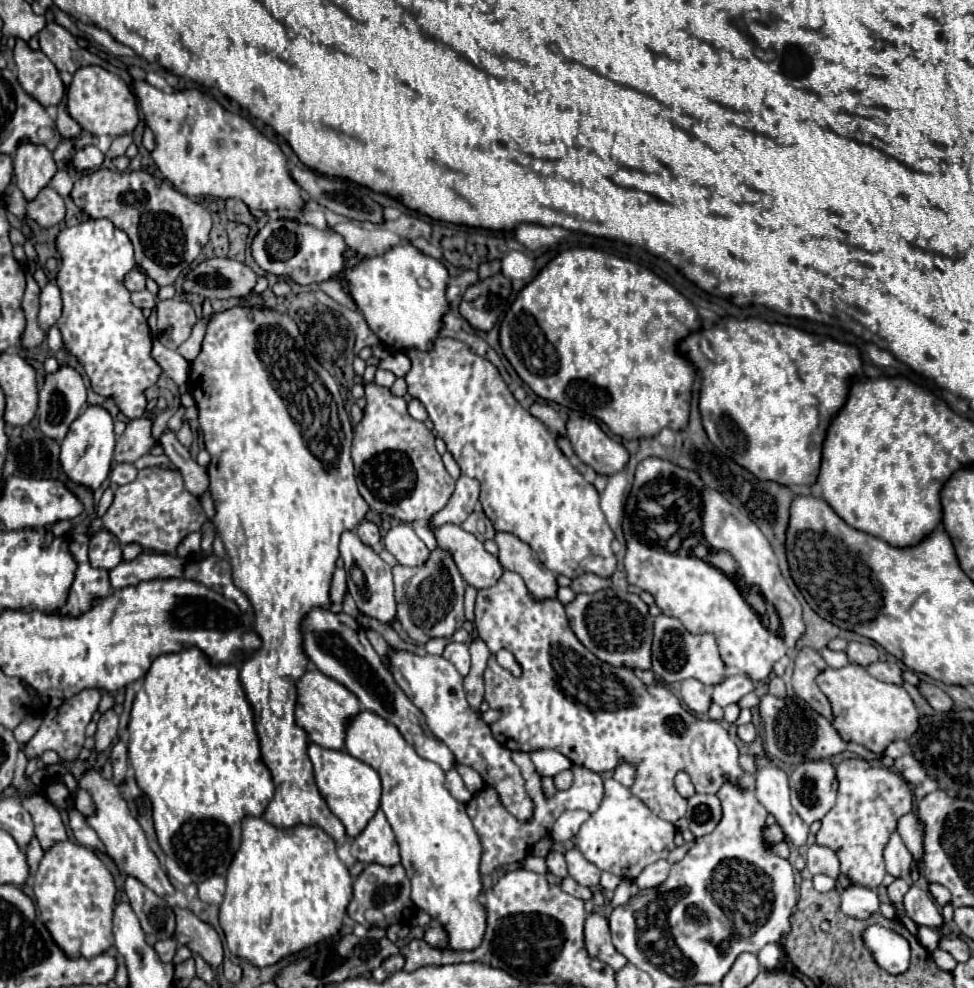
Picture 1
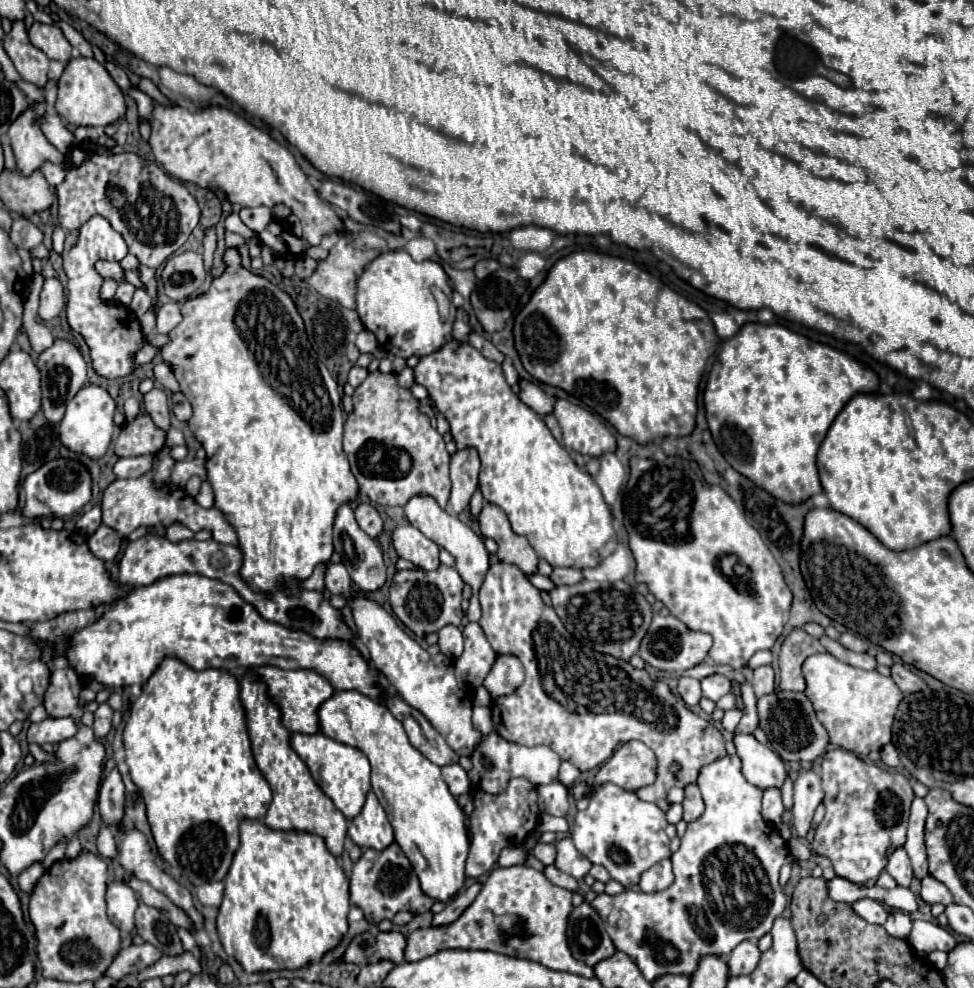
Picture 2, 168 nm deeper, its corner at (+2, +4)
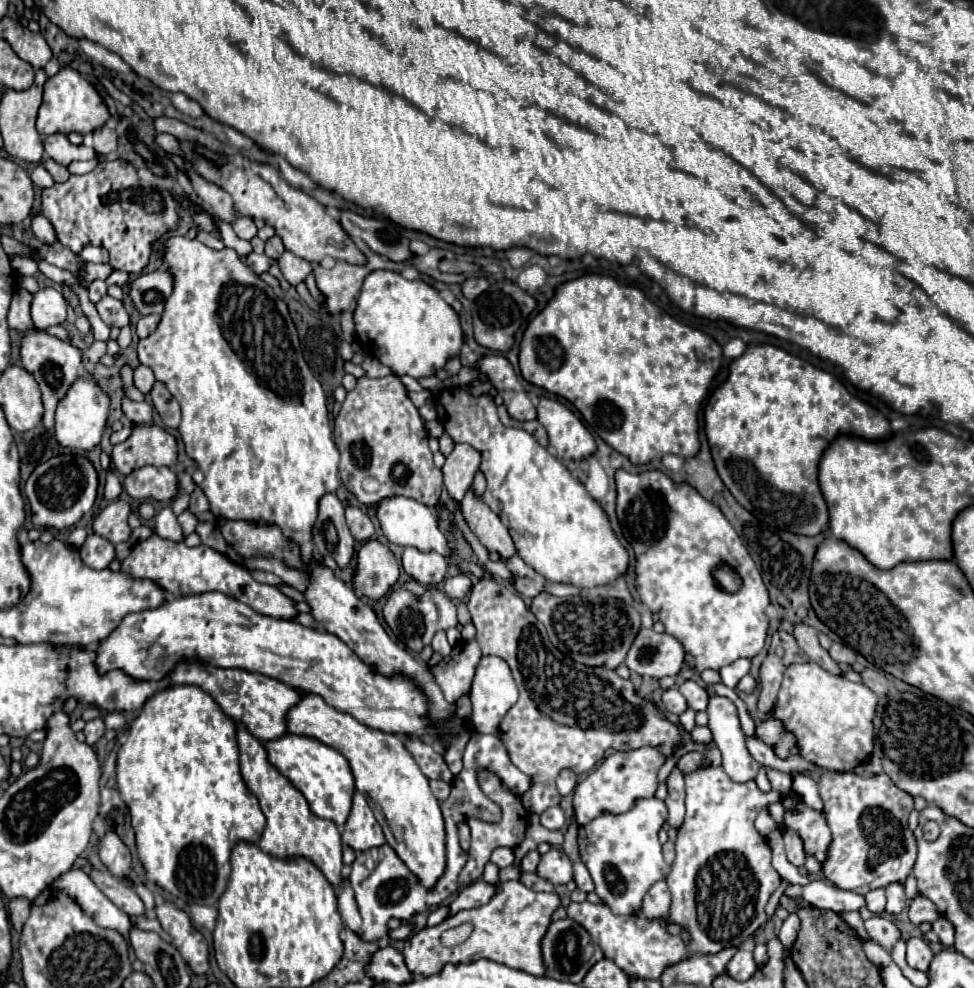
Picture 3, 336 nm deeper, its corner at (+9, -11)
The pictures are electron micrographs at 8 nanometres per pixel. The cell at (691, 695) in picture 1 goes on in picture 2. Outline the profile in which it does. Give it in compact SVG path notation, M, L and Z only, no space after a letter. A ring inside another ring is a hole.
M682 676L678 680L678 694L682 696L682 700L688 706L696 706L702 698L702 688L700 688L700 680L690 678L690 676Z

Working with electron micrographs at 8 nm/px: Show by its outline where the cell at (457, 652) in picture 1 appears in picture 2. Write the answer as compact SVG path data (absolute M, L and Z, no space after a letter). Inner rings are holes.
M456 626L442 628L442 632L438 632L438 636L440 636L438 646L440 646L442 654L450 656L452 660L462 656L462 652L464 652L464 636Z

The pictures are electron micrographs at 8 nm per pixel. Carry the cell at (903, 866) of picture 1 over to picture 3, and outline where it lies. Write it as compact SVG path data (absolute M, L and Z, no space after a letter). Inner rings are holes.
M891 883L885 891L887 891L887 907L885 907L885 911L893 913L893 915L899 915L903 911L903 907L907 905L903 885L901 883Z

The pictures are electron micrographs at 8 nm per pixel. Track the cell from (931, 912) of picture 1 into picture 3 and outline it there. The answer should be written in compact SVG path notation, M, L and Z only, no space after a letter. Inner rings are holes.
M809 881L807 885L789 885L785 895L791 899L801 899L805 905L827 909L827 911L859 911L865 905L865 899L857 893L843 891L825 881Z

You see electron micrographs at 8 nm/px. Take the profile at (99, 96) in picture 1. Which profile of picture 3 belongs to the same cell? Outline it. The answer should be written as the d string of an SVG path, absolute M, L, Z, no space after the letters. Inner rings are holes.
M63 67L57 75L53 75L45 81L43 103L41 103L39 115L37 115L37 131L41 137L49 137L53 133L67 135L71 131L85 135L85 133L91 133L97 127L101 127L109 117L111 115L109 115L107 105L103 103L101 95L89 81L85 81L79 75L79 71L75 71L71 67Z

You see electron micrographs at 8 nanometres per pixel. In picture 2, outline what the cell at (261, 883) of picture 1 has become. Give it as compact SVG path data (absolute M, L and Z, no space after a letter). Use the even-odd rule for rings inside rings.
M242 820L242 824L239 827L240 846L238 852L234 854L234 860L232 860L232 866L224 878L224 900L218 908L218 934L220 934L220 942L226 950L228 956L234 956L242 968L246 972L262 972L262 970L284 970L284 968L290 968L290 970L296 970L296 968L302 968L304 964L308 962L316 962L320 960L328 950L336 948L340 938L348 932L348 922L346 922L346 916L348 916L348 910L350 910L350 892L348 892L348 878L344 874L344 870L340 868L340 864L336 862L336 858L330 854L330 850L326 848L326 842L322 836L318 834L312 834L312 832L296 832L296 830L290 830L290 832L282 832L282 830L272 830L268 828L264 822L260 820Z

